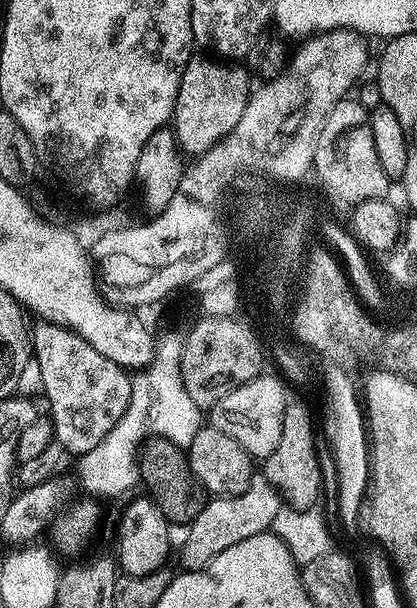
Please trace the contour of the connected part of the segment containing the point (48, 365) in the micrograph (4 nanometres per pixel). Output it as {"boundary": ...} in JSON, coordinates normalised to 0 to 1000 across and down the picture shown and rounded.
{"boundary":[[[89,530],[72,544],[72,571],[96,609],[101,650],[115,655],[132,727],[173,748],[218,750],[305,679],[321,648],[309,612],[264,587],[245,587],[185,544],[134,531]]]}

